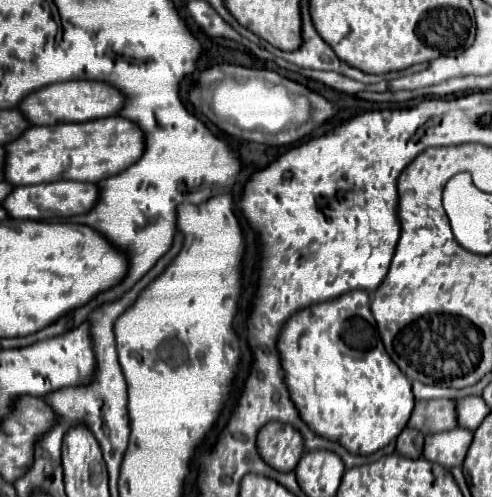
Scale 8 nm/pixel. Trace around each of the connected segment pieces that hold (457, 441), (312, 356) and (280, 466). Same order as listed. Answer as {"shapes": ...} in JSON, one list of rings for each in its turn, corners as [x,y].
{"shapes":[[[[452,428],[440,434],[430,434],[424,442],[424,458],[428,458],[430,462],[440,462],[446,468],[462,466],[470,442],[472,432],[464,428]]],[[[352,290],[330,302],[312,304],[292,314],[280,330],[276,350],[284,368],[284,382],[290,400],[300,418],[318,436],[342,444],[352,454],[372,454],[392,442],[408,424],[408,416],[414,408],[412,386],[400,368],[388,358],[370,312],[370,298],[364,290]]],[[[268,422],[258,430],[256,448],[268,466],[280,472],[290,472],[296,468],[296,462],[304,452],[304,442],[292,426]]]]}

